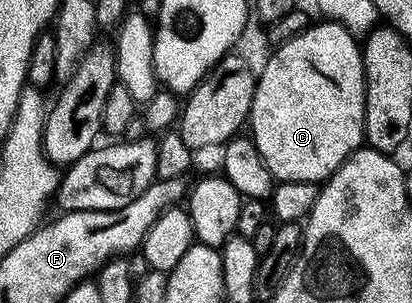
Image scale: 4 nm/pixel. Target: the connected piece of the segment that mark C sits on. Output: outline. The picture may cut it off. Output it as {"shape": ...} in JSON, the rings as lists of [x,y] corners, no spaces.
{"shape":[[[320,19],[271,50],[272,58],[259,70],[250,118],[250,136],[277,182],[324,183],[357,149],[365,144],[366,79],[364,55],[357,34],[337,21]]]}

